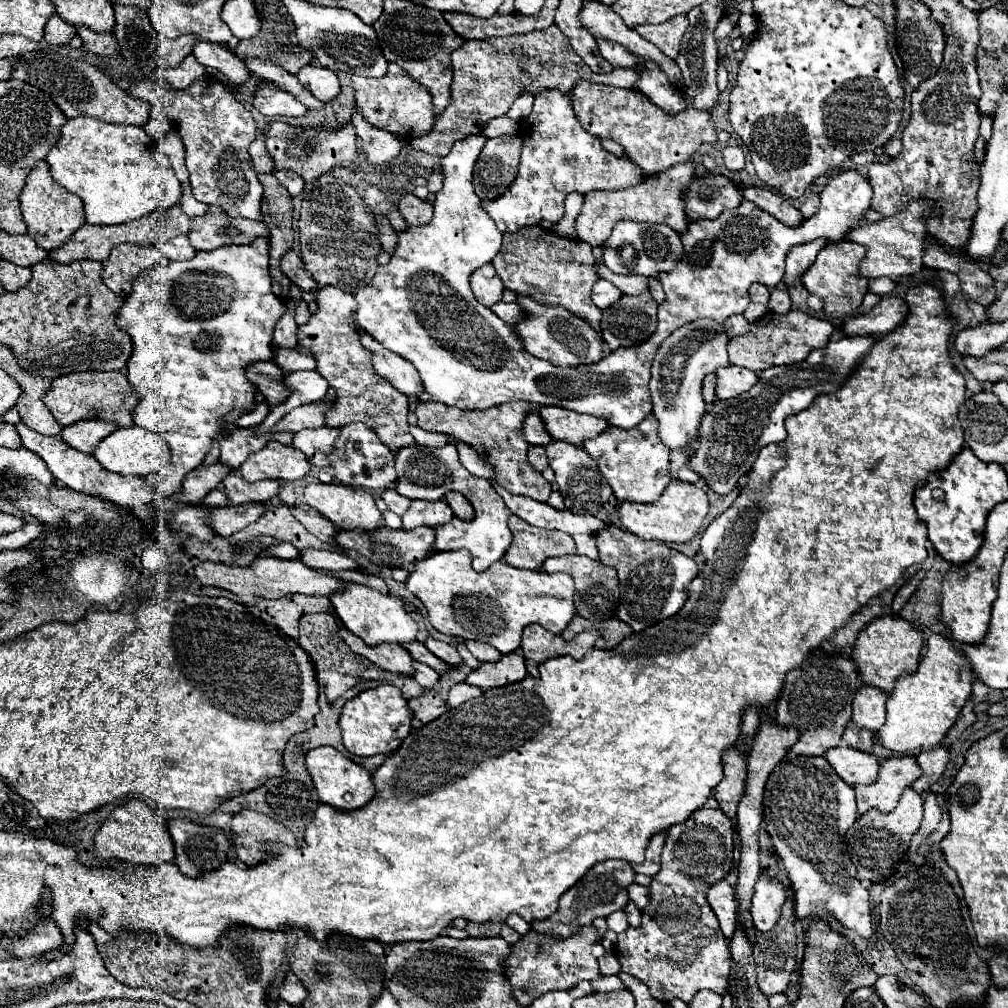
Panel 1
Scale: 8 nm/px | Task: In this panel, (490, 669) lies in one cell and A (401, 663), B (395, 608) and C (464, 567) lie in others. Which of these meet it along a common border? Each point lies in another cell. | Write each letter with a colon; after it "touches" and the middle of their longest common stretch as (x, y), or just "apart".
A: apart
B: apart
C: touches (511, 652)

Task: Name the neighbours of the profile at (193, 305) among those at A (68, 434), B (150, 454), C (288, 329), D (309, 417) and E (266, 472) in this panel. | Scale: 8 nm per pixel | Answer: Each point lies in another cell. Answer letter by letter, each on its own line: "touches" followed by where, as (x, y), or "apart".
A: touches (73, 447)
B: touches (161, 438)
C: touches (277, 321)
D: touches (271, 427)
E: touches (255, 452)

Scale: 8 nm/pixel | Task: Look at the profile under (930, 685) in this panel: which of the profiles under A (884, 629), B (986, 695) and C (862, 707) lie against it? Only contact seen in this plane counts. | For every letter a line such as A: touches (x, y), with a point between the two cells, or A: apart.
A: touches (906, 674)
B: touches (971, 689)
C: touches (886, 715)

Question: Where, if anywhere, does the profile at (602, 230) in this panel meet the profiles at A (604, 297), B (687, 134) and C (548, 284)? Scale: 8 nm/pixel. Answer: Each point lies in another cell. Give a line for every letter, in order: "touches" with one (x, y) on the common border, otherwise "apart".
A: apart
B: touches (667, 168)
C: touches (585, 242)

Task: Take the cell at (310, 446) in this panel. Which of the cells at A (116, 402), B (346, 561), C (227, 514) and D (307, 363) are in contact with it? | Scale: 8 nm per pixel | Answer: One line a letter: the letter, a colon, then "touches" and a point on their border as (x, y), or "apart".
A: apart
B: apart
C: apart
D: apart

